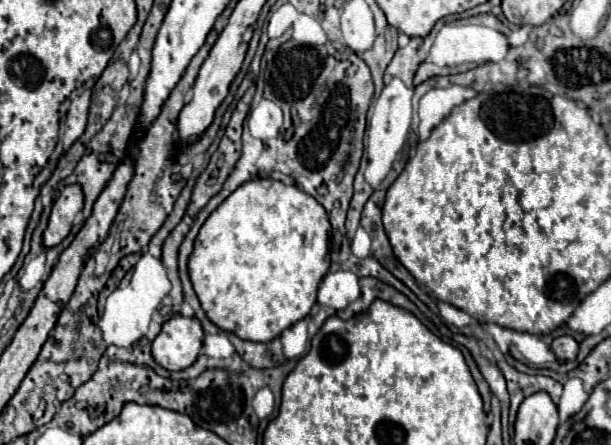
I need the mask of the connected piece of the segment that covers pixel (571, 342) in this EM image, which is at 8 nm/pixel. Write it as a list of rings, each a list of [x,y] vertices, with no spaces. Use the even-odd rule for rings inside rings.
[[[565,335],[565,337],[557,337],[557,339],[551,343],[551,347],[553,347],[553,351],[555,351],[555,355],[557,355],[559,361],[573,361],[573,359],[577,357],[579,343],[577,343],[573,337]]]

